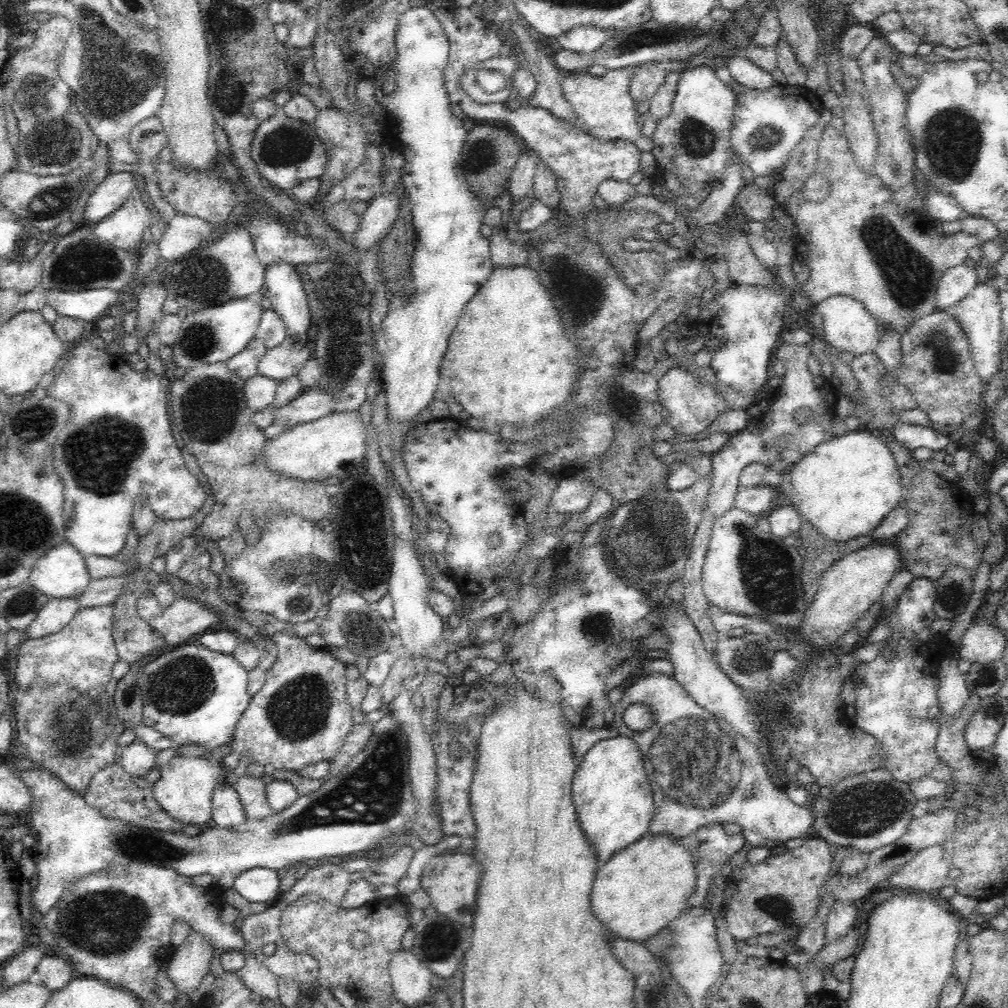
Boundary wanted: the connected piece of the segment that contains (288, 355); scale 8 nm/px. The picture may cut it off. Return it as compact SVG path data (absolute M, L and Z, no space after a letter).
M309 335L302 338L286 336L282 344L267 350L258 363L257 373L277 382L294 376L312 358L309 340Z

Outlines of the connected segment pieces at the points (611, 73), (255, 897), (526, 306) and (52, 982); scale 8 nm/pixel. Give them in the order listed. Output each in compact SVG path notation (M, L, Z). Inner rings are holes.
M628 66L617 70L609 70L602 77L591 76L577 72L564 76L560 87L568 105L574 113L574 123L586 134L596 140L630 140L643 153L651 152L652 140L642 135L639 111L634 107L634 100L630 97L630 84L634 79L638 66Z
M254 867L242 872L233 887L250 902L272 902L279 895L280 880L277 870Z
M525 266L495 268L480 291L462 309L440 366L440 378L448 381L447 386L452 386L447 393L454 392L458 400L458 414L462 412L484 420L484 430L492 434L499 432L502 423L533 427L548 410L565 402L577 379L580 353L573 340L564 334L564 324L552 302L534 269Z
M45 954L38 963L36 976L40 978L40 983L50 991L60 990L75 977L73 965L67 958L61 955Z

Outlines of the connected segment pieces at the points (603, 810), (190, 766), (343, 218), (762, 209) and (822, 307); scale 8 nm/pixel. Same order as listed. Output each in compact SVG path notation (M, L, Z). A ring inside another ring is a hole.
M618 735L599 740L589 748L574 771L571 797L580 828L593 848L598 867L649 833L653 790L645 773L643 754L630 738Z
M176 755L160 770L160 778L153 783L153 795L159 806L181 824L194 824L194 826L212 824L211 800L213 790L223 779L224 767L204 756Z
M362 200L338 202L338 204L326 206L322 214L332 227L344 234L345 238L352 240L368 205Z
M745 183L735 196L736 206L742 208L748 221L765 223L773 218L775 200L756 183Z
M832 296L814 306L814 310L822 315L825 332L823 340L833 351L839 353L844 350L854 354L854 357L874 352L881 337L878 335L877 320L861 302L854 300L851 296Z

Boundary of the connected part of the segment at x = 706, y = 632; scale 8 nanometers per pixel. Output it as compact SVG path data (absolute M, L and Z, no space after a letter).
M706 500L704 516L702 516L702 520L694 534L691 554L688 556L685 568L680 575L680 579L684 583L684 596L680 600L680 604L686 615L696 626L698 633L702 635L706 650L715 655L716 644L718 644L721 634L715 630L714 624L710 621L710 613L708 613L709 602L706 600L701 582L703 563L709 550L714 521L711 517L711 512L708 512Z

